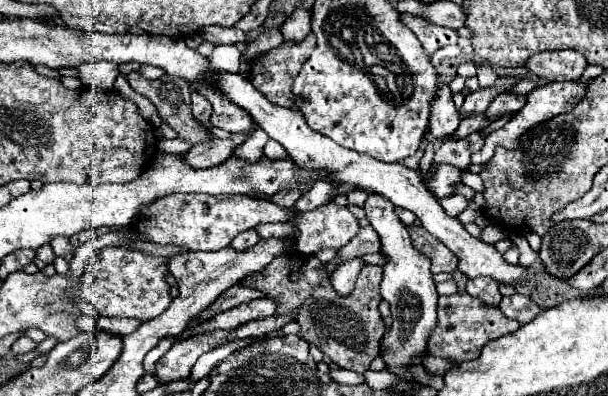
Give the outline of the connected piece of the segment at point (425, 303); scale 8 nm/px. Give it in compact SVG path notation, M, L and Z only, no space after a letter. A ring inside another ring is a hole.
M371 193L365 201L365 213L367 219L371 223L371 227L379 233L381 237L381 251L385 251L385 255L389 255L389 263L383 265L383 281L381 281L381 295L385 301L389 301L391 305L391 331L389 335L383 339L383 359L385 365L391 373L397 373L405 379L413 379L407 371L403 371L405 365L409 365L409 359L413 355L425 355L425 343L435 327L437 321L437 291L435 291L435 283L431 279L431 271L429 271L429 259L425 259L425 255L421 255L419 251L413 249L409 233L405 229L405 225L401 223L401 219L395 213L395 205L389 203L389 199L383 199L383 195Z

